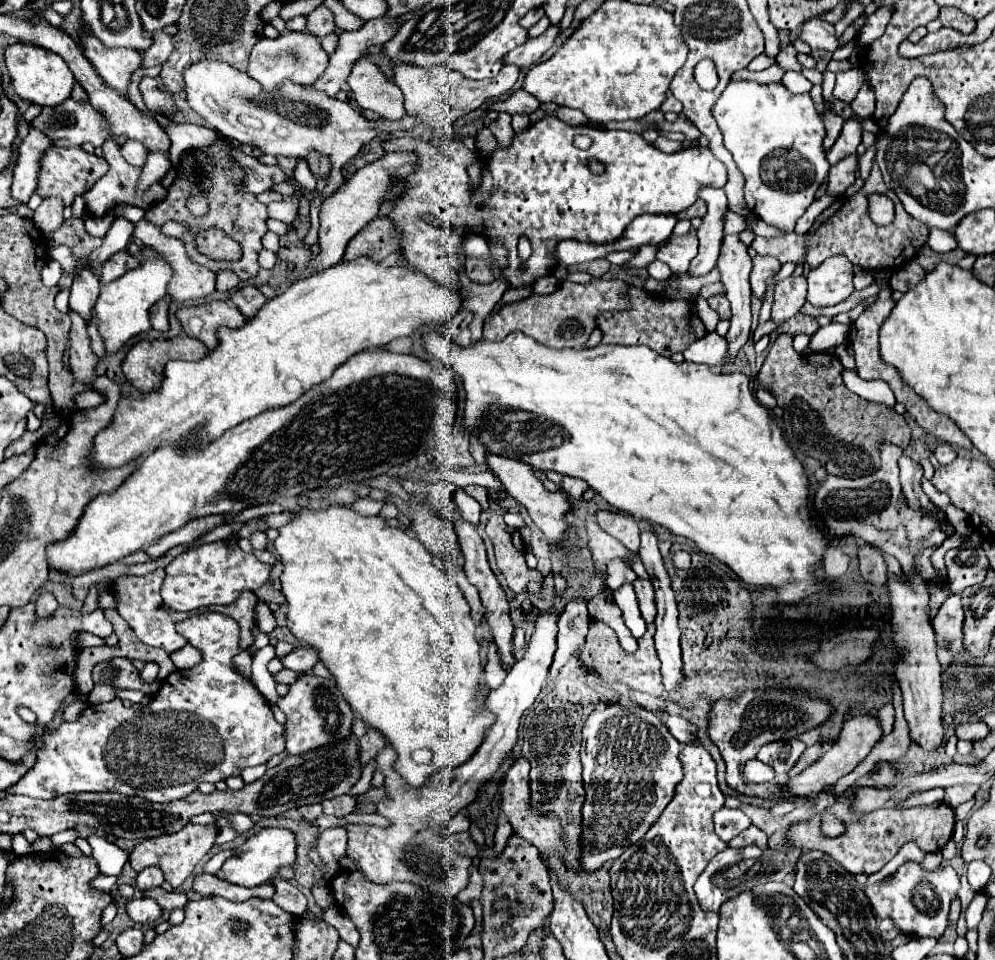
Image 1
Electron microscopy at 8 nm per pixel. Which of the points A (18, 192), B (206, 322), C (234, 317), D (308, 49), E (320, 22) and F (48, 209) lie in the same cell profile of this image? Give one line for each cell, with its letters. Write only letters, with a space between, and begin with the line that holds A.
A
B C
D
E
F

